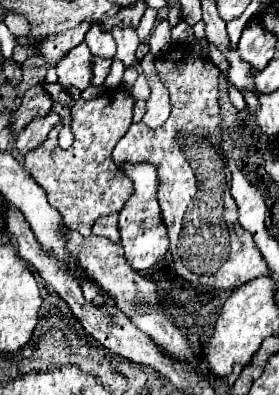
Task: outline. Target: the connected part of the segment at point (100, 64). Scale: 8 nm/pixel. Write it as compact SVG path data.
M96 58L94 60L94 76L92 76L92 84L94 86L102 86L104 84L104 78L108 76L110 66L112 66L110 58Z

